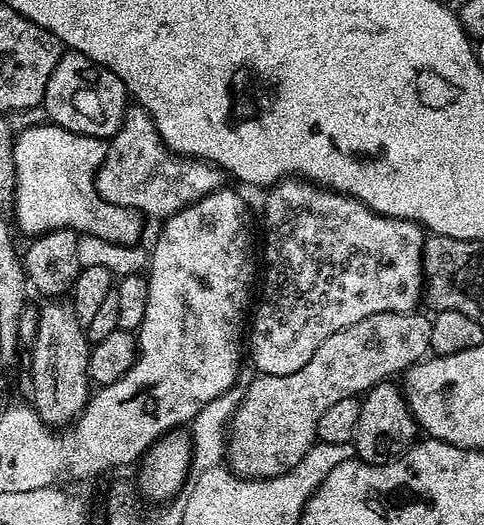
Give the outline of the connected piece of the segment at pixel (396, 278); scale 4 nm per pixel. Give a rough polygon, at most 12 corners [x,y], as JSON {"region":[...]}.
{"region":[[302,177],[266,195],[247,331],[295,373],[418,308],[425,231]]}

